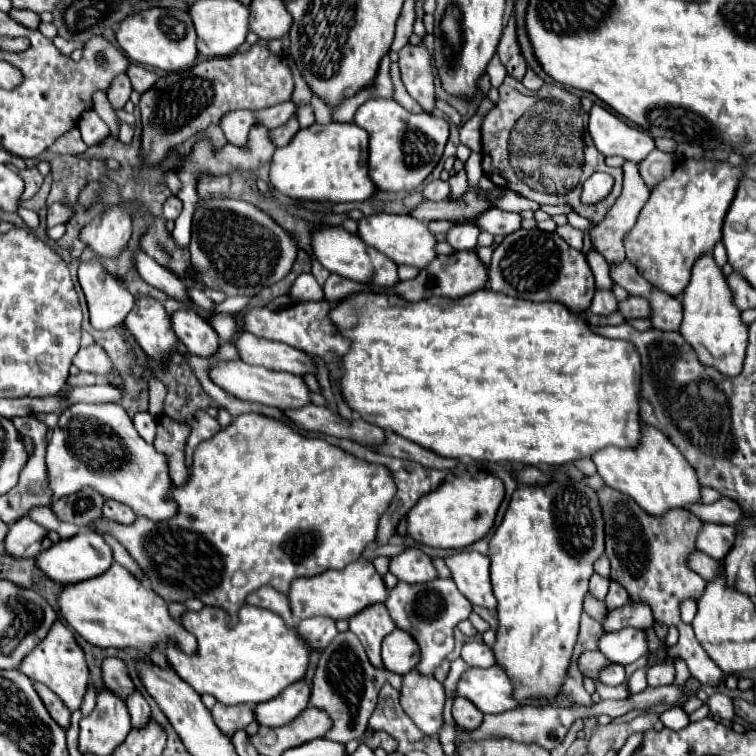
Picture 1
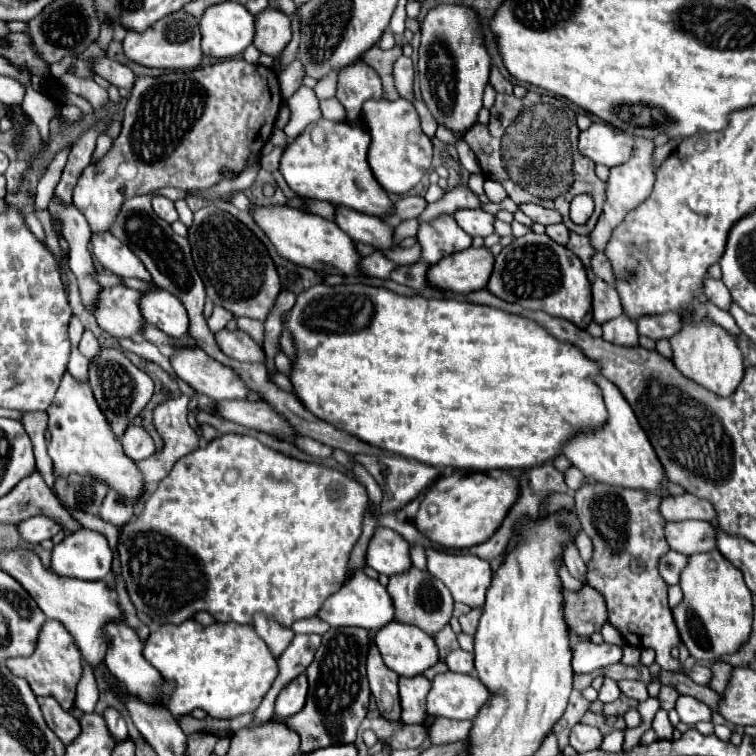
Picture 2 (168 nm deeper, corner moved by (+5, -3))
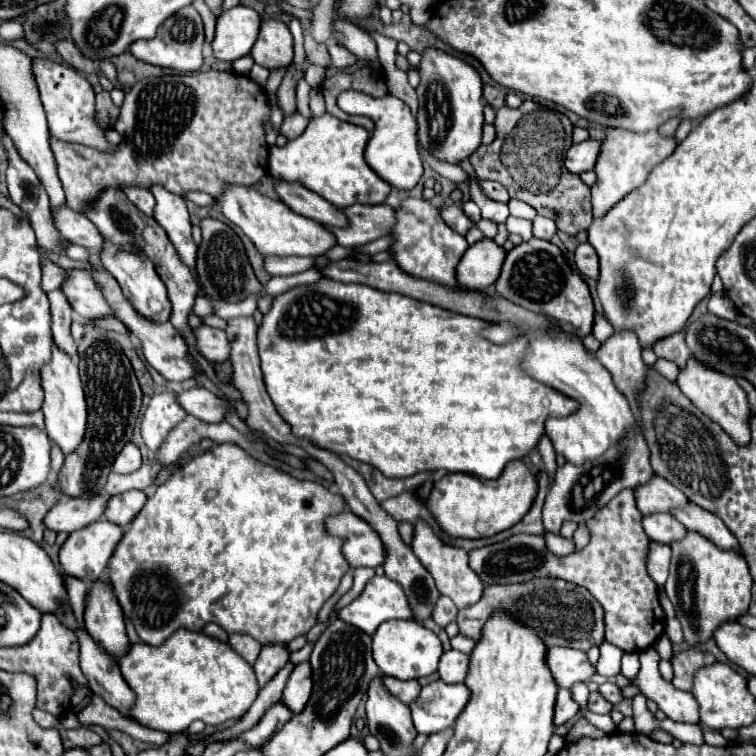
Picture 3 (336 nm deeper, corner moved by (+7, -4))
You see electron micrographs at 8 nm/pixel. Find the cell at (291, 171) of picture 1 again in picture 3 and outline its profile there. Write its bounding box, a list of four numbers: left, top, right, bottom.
[269,114,391,208]

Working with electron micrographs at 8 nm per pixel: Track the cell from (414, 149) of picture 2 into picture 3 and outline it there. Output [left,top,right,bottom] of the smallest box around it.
[337,90,423,190]

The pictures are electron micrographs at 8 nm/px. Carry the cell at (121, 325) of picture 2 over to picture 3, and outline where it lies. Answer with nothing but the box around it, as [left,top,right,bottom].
[61,270,113,320]

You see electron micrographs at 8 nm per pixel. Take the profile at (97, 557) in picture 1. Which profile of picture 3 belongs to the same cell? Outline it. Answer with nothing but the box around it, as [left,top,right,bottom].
[59,520,123,582]

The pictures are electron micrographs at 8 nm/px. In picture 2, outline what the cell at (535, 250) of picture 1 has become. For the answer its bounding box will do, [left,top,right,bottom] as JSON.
[487,233,593,329]

